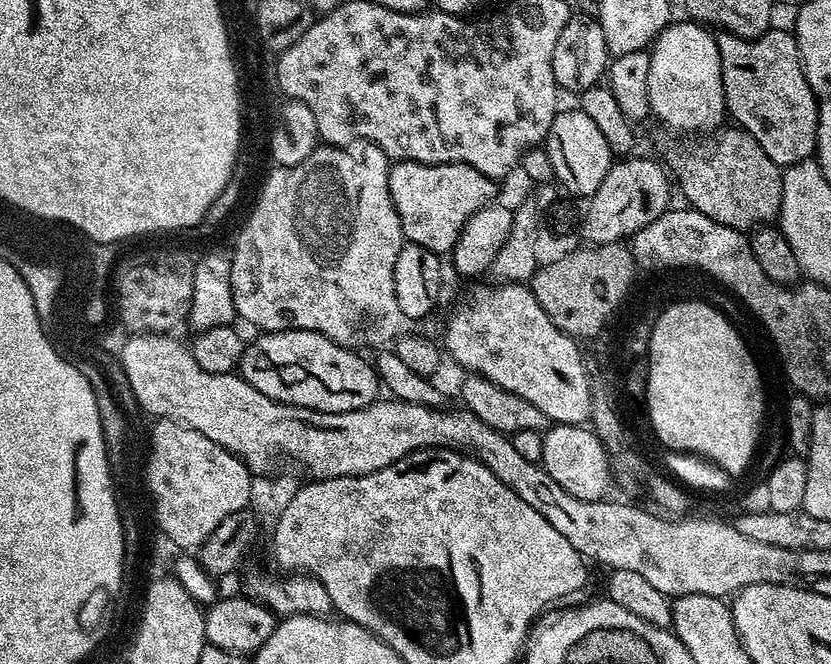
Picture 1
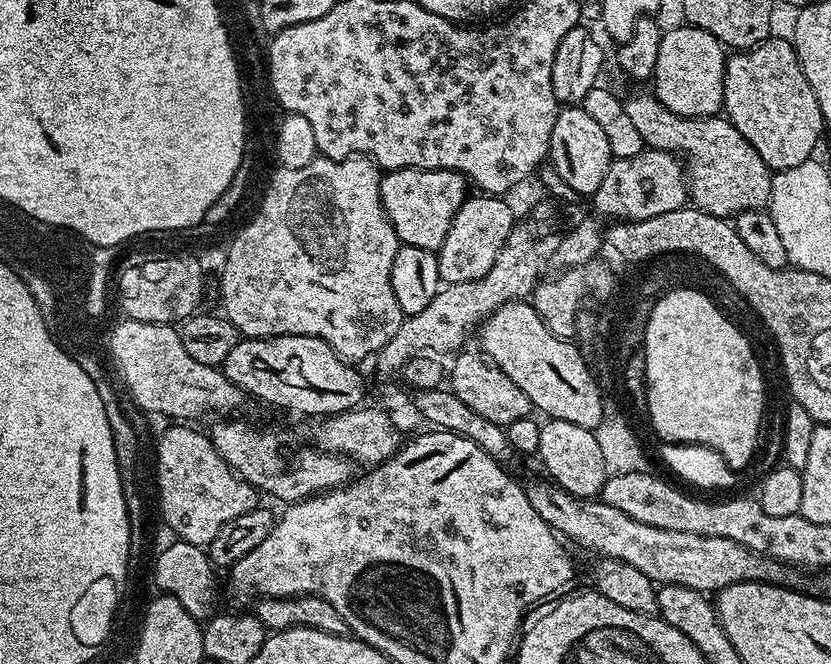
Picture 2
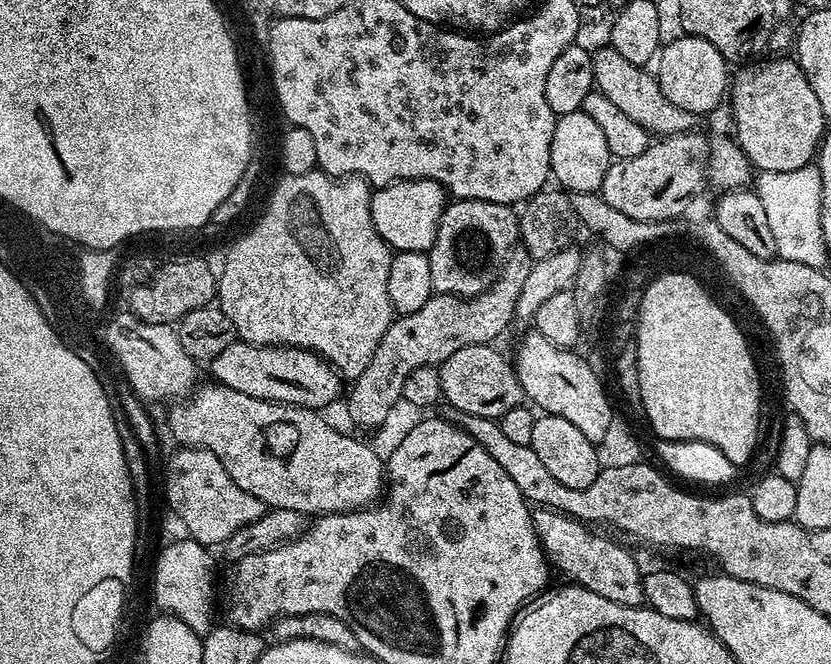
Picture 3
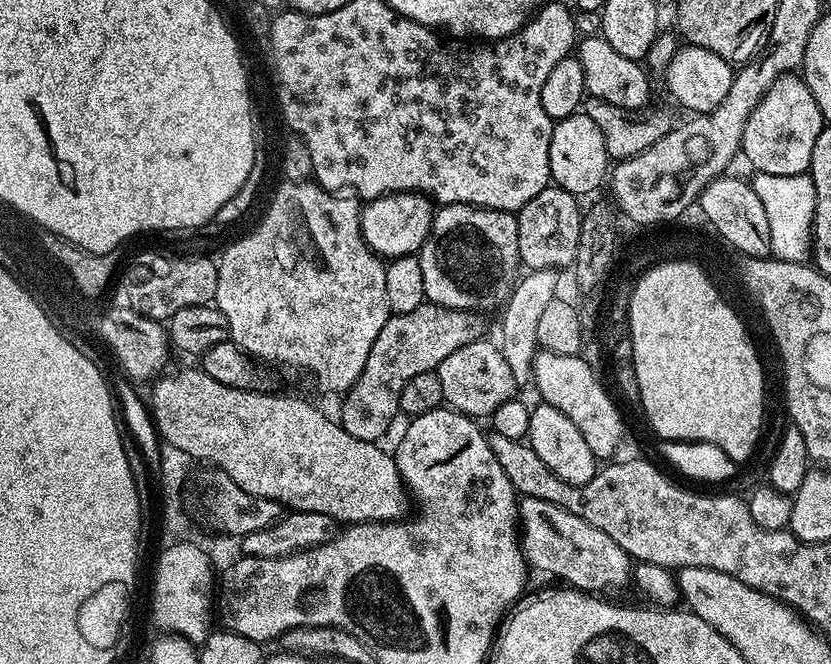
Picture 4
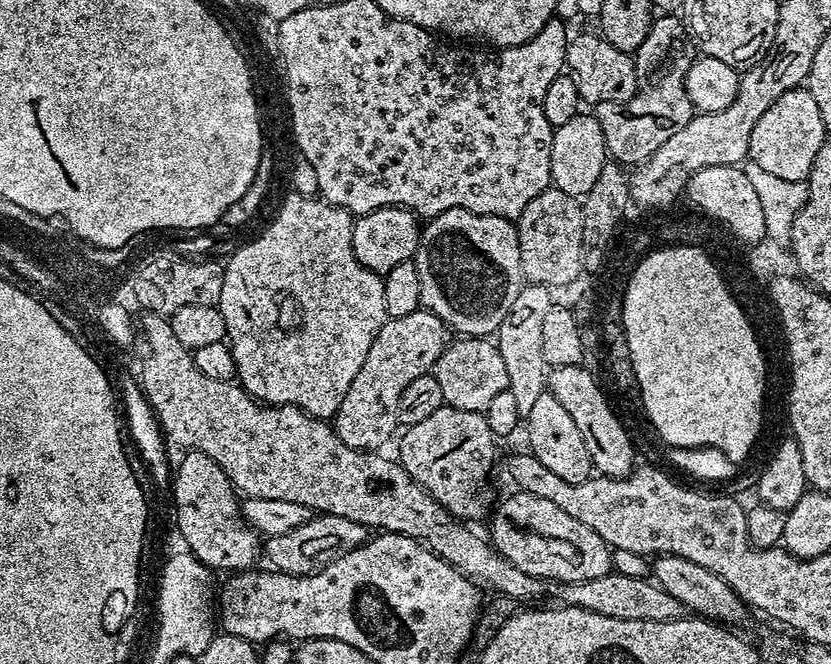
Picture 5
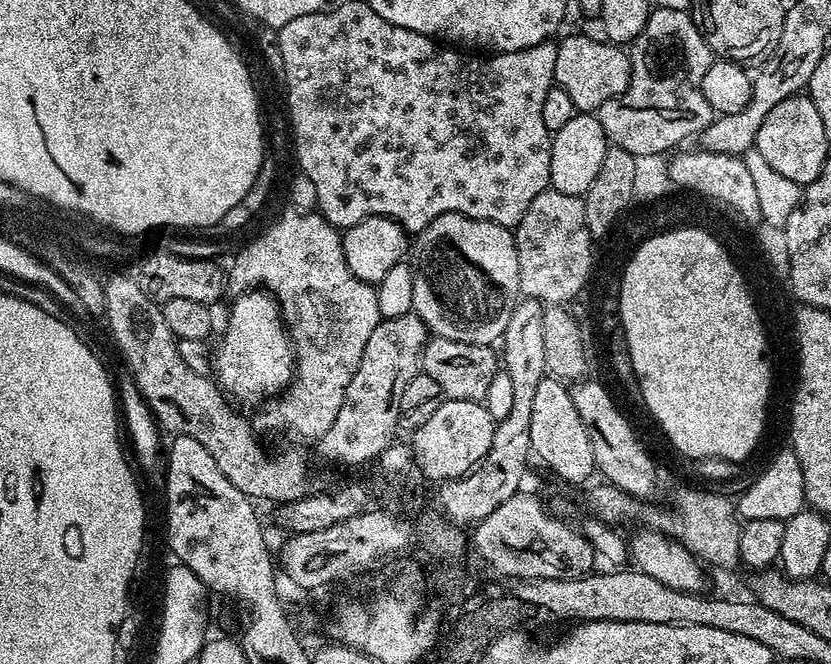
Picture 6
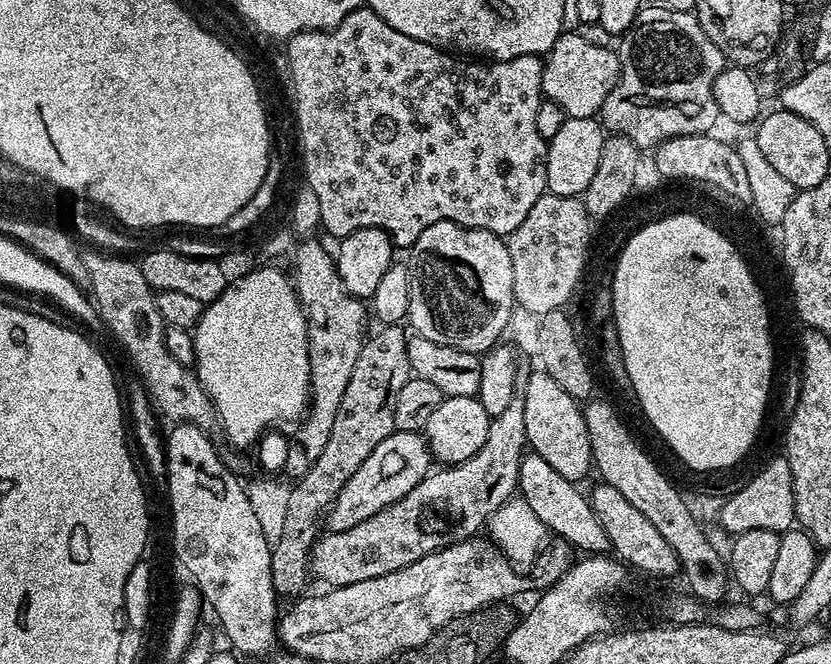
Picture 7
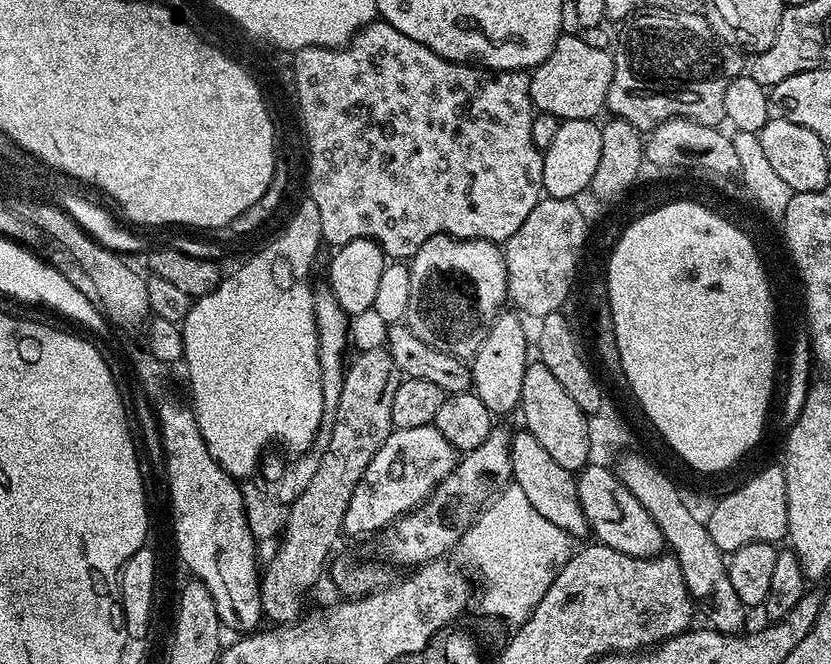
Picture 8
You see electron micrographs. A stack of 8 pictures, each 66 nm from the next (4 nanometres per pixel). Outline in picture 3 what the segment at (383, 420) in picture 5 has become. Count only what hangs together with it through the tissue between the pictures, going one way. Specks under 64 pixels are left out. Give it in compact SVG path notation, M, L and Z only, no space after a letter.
M523 246L510 250L504 259L500 275L485 292L477 296L445 296L433 294L414 314L397 315L382 334L382 342L374 349L368 368L355 377L352 389L347 389L348 416L360 428L376 428L392 412L392 407L402 400L402 382L406 374L418 370L418 366L439 366L450 354L462 350L462 346L492 344L503 334L508 323L513 323L518 294L530 275L534 258Z

